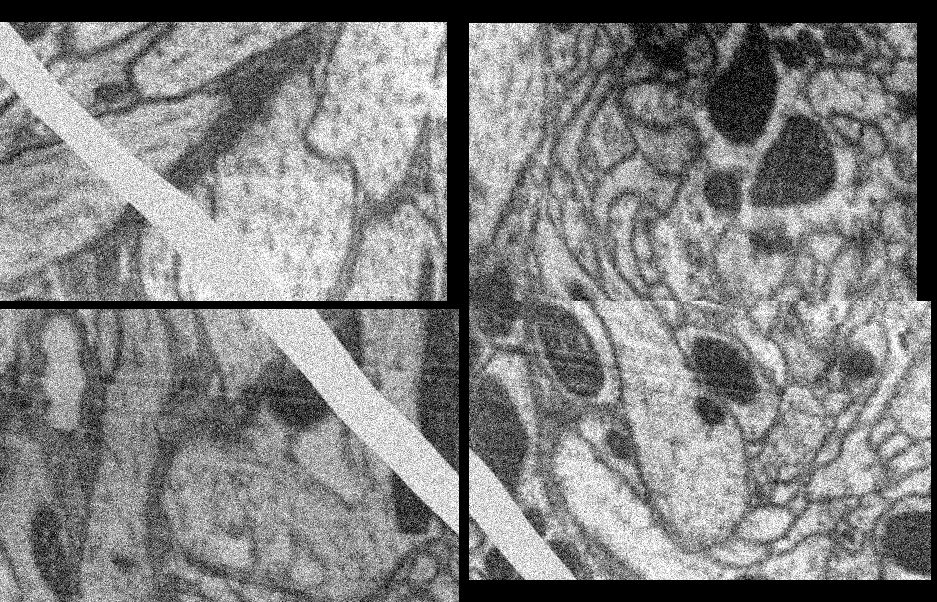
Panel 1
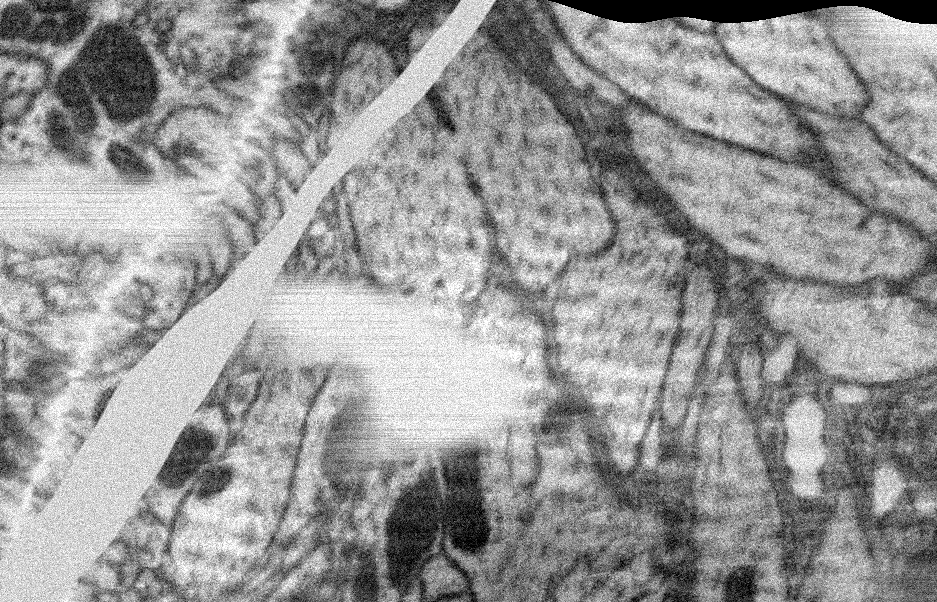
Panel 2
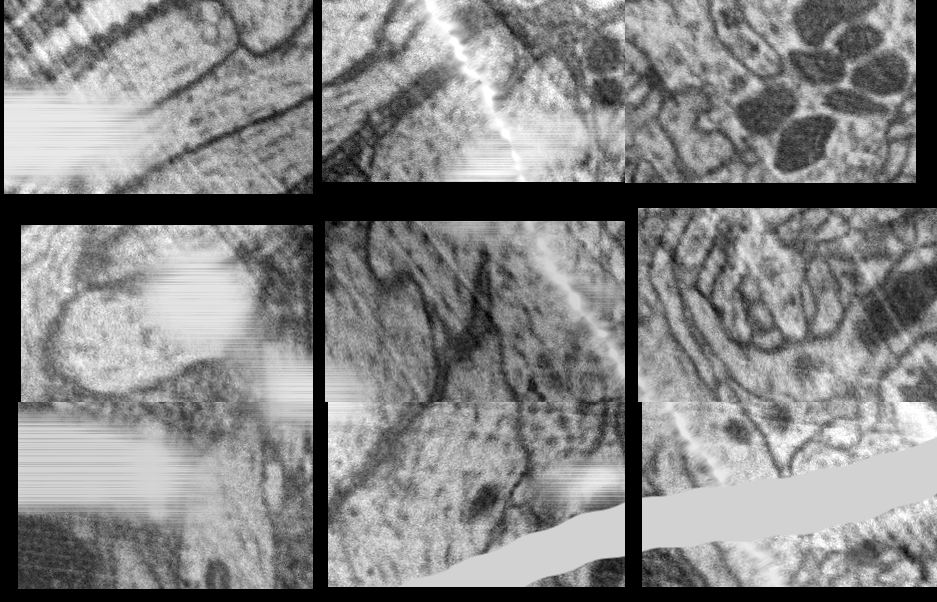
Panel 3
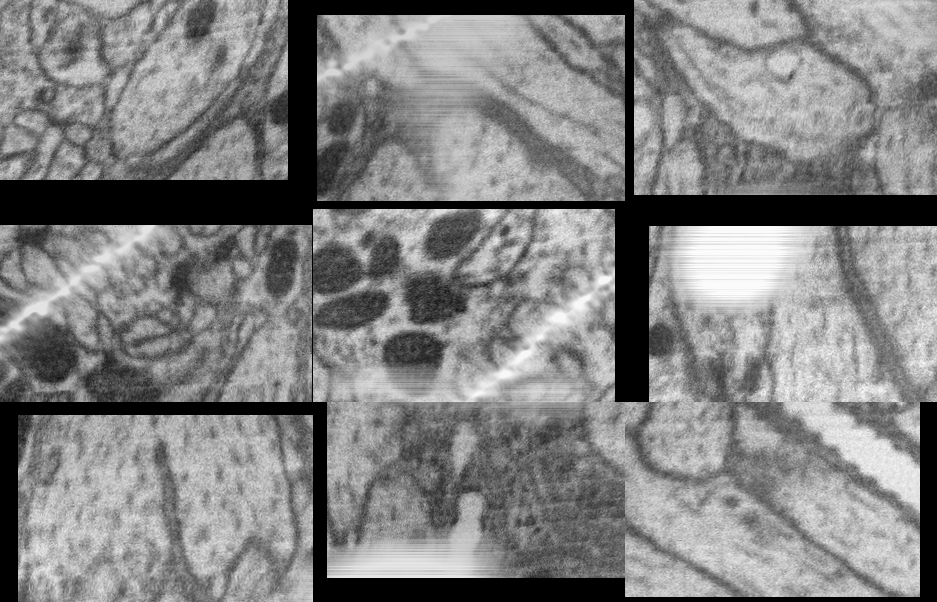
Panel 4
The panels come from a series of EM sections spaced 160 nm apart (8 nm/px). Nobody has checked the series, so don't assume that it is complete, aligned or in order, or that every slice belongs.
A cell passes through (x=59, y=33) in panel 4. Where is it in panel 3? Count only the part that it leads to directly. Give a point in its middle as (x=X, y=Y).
(x=843, y=434)

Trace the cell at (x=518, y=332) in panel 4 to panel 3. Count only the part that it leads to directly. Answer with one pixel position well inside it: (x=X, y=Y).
(x=702, y=153)

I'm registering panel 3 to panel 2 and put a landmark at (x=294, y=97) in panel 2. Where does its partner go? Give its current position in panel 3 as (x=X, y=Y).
(x=621, y=86)

